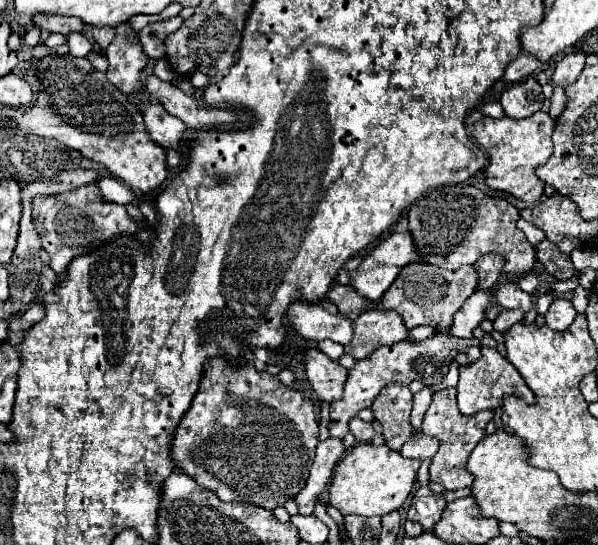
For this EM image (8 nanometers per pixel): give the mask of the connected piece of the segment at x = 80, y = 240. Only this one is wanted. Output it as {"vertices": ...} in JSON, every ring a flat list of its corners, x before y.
{"vertices":[[85,185,59,195,35,195,31,207,39,241,43,249,49,253,51,269,57,271,57,275,67,271,67,265,73,257,89,253,91,249,107,243,111,237,119,233,133,235,133,231,137,229,135,221,127,215,125,207,117,203,107,203,99,195,97,185]]}

